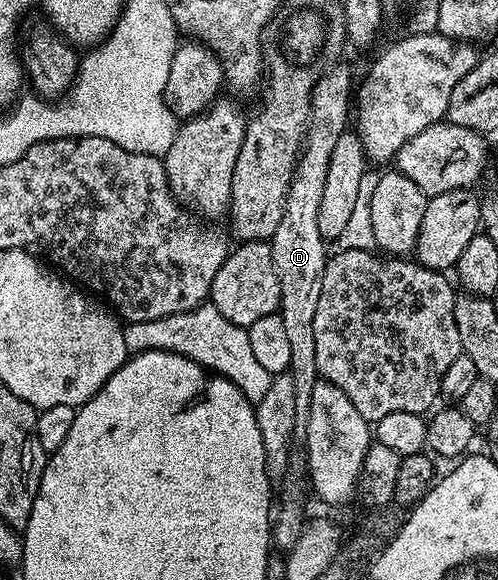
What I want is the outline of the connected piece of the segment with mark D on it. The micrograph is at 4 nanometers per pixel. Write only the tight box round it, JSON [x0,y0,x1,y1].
[268,65,352,442]

